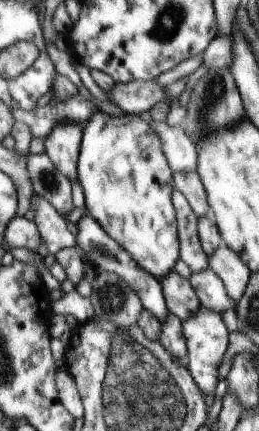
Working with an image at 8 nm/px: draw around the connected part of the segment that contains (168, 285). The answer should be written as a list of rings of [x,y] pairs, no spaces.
[[[174,270],[159,281],[166,309],[182,321],[200,305],[189,280],[179,276]]]

